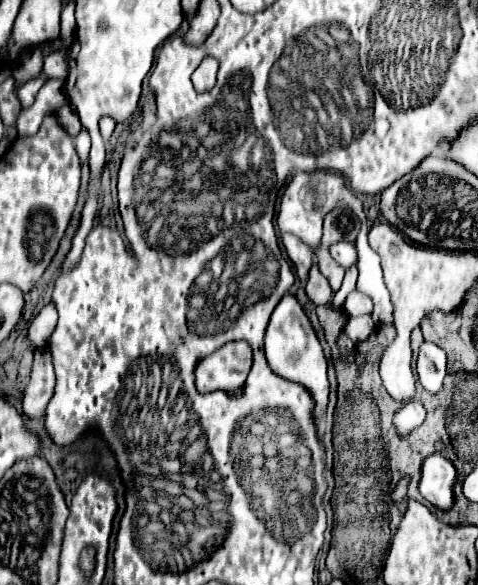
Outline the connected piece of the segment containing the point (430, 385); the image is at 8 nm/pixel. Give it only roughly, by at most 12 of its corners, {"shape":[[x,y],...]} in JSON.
{"shape":[[423,342],[417,356],[421,386],[431,394],[447,376],[445,352]]}

